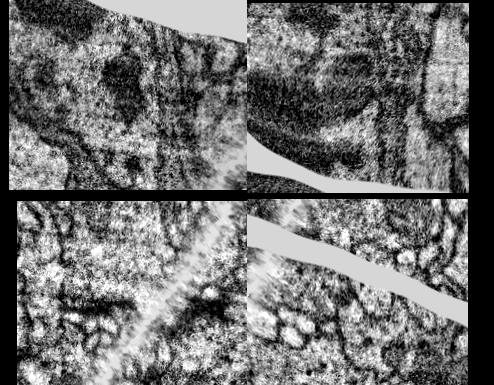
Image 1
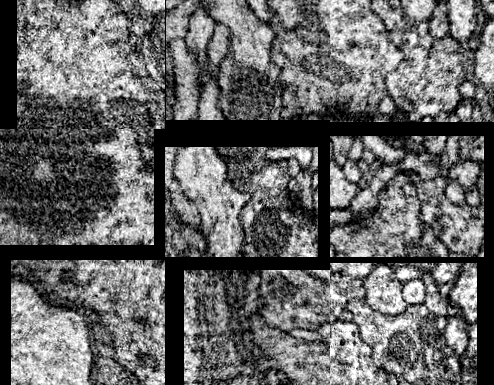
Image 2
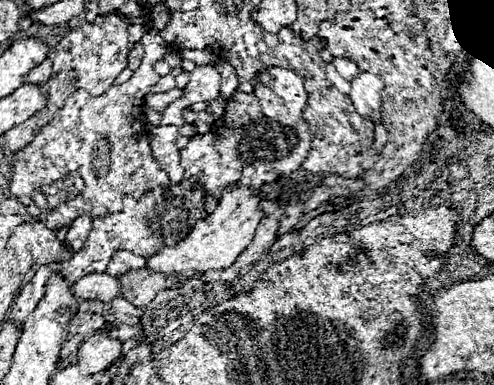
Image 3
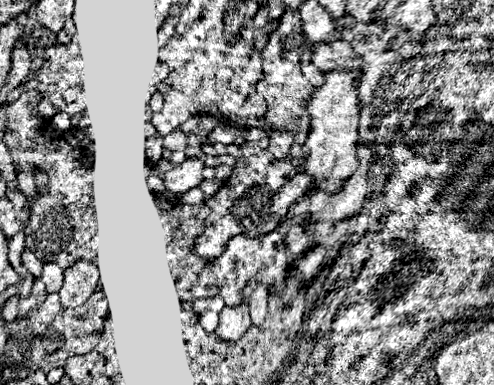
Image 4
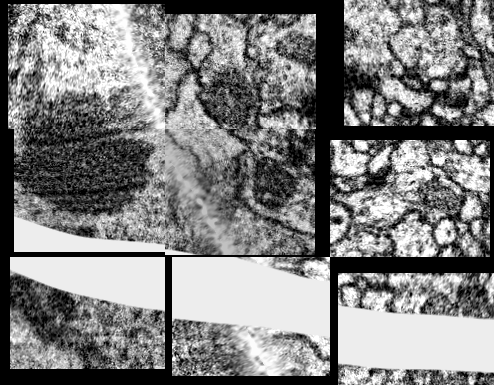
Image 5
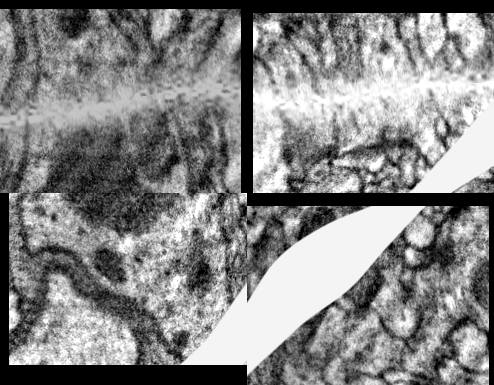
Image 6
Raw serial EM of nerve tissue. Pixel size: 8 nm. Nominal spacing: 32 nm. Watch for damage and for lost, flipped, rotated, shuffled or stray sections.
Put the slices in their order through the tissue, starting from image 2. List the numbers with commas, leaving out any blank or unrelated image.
2, 5, 3, 6, 4, 1

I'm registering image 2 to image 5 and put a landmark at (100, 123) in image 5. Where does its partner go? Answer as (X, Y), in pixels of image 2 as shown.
(96, 128)

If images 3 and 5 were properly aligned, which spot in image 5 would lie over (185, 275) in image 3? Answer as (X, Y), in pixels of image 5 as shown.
(170, 94)

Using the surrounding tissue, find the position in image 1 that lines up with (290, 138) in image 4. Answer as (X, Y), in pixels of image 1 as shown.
(42, 319)

